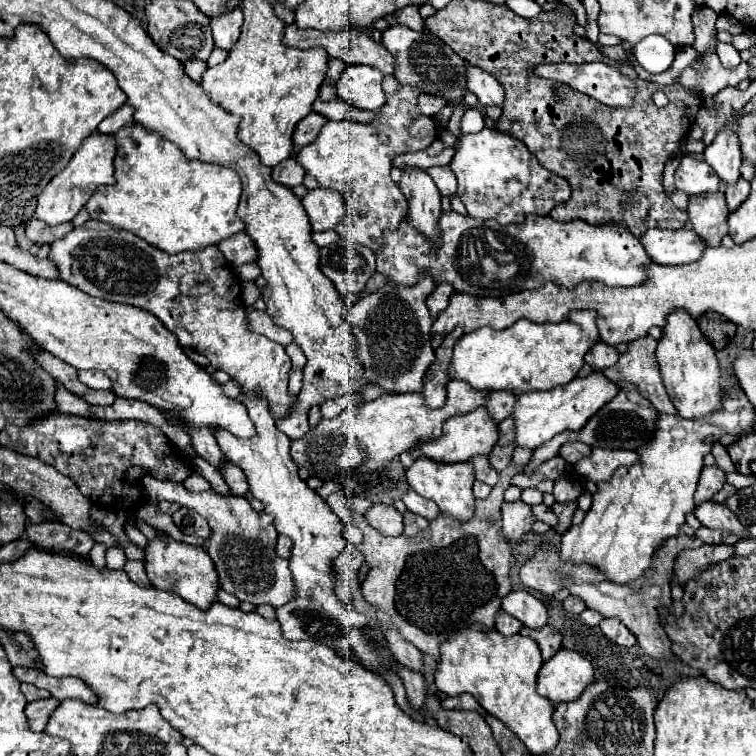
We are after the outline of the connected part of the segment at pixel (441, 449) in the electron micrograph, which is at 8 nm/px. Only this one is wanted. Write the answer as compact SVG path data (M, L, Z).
M476 408L474 412L468 414L458 414L450 420L446 420L444 424L444 432L438 440L432 440L430 444L422 444L420 448L414 448L414 456L426 454L428 458L436 460L436 462L468 462L470 458L478 456L478 454L486 454L490 452L490 448L494 448L494 440L498 438L498 424L490 418L488 410Z

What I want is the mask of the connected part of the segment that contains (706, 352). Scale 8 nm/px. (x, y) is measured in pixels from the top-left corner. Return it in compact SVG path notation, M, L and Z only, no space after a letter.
M674 310L666 318L662 338L658 340L656 358L670 400L682 418L700 418L720 408L720 368L714 348L706 342L696 320L686 310Z

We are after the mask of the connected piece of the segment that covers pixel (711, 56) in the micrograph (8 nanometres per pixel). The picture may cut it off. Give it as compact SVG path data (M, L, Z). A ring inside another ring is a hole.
M708 50L704 54L698 54L696 60L686 66L676 82L692 92L698 92L702 98L718 94L726 86L738 86L742 80L748 78L748 64L742 62L738 68L728 70L722 68L716 50Z

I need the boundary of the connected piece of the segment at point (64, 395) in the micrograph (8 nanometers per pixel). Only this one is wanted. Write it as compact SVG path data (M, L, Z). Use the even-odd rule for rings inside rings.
M58 384L58 410L60 412L66 412L66 414L72 414L72 416L86 416L86 418L96 418L92 412L90 412L90 406L78 396L70 394L62 384Z

